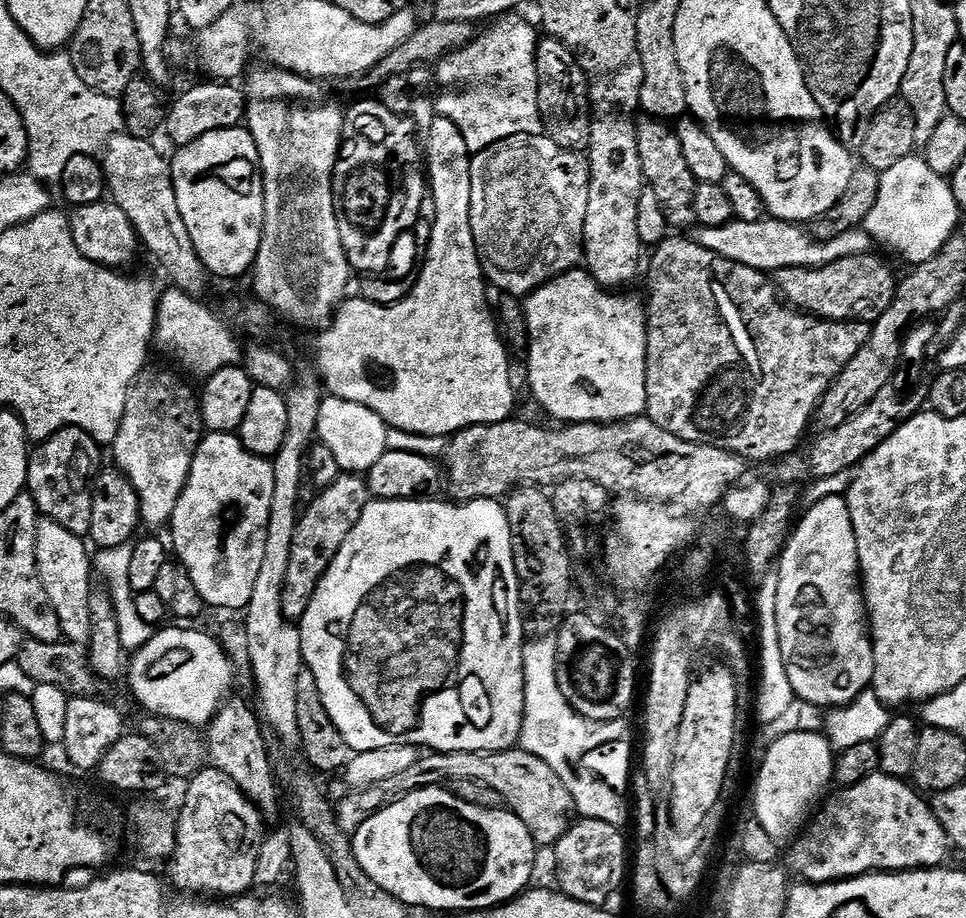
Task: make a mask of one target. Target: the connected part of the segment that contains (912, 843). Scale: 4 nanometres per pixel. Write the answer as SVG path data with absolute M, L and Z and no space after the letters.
M877 774L857 784L841 787L839 791L837 796L829 795L823 801L824 809L822 804L787 849L787 867L793 877L800 876L796 878L809 884L835 884L838 880L851 880L869 874L939 868L947 861L944 859L948 856L950 841L946 830L933 814L931 803L911 783Z

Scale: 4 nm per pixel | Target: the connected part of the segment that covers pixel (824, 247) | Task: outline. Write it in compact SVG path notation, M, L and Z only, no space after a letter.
M763 218L764 220L733 219L731 224L695 229L695 243L701 244L722 258L733 260L740 266L748 266L760 274L775 274L781 268L820 268L823 264L838 262L847 256L857 256L860 252L872 252L874 241L867 232L860 228L850 230L846 234L838 234L838 238L817 240L807 227L796 222Z

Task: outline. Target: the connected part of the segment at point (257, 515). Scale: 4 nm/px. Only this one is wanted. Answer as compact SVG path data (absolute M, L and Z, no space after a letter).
M213 432L211 434L205 435L203 439L200 441L200 445L196 448L196 456L192 459L192 469L190 470L190 474L188 475L188 481L186 482L186 486L182 490L182 494L178 498L178 506L174 506L174 514L172 515L170 521L170 529L172 528L172 544L171 547L174 549L176 547L176 552L180 555L179 563L182 565L183 571L187 572L190 578L193 580L194 586L197 587L198 594L201 595L201 598L204 600L205 605L211 606L212 604L216 608L240 608L240 610L247 609L248 603L250 602L250 598L254 594L254 582L258 582L258 570L262 570L262 557L266 554L266 534L268 533L268 527L270 526L270 502L274 502L274 478L276 475L274 474L274 470L272 469L272 464L269 463L267 459L263 456L256 456L252 452L248 452L244 449L244 443L240 441L239 435L230 433L230 432Z

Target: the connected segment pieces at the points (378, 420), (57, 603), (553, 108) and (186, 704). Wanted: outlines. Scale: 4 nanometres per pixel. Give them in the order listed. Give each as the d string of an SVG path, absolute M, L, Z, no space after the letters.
M329 395L320 401L318 426L316 427L319 443L330 446L331 452L334 453L334 458L338 458L338 466L345 473L367 474L370 466L374 466L374 462L378 462L378 458L382 458L382 454L389 451L387 446L388 432L389 427L385 424L384 419L378 414L374 414L374 410L370 410L358 402L346 402L342 398L333 395Z
M44 518L36 525L36 565L46 598L50 598L54 614L58 614L63 639L81 646L87 645L92 633L88 594L94 587L94 564L90 554L88 558L87 547L89 545L81 537L70 534L70 530L58 526L58 522Z
M551 38L537 43L536 73L543 135L566 150L583 153L592 137L592 97L588 94L588 76L570 49L560 40Z
M186 626L168 627L155 631L151 639L131 655L126 680L147 713L192 727L207 725L230 694L235 667L213 635L188 630Z

